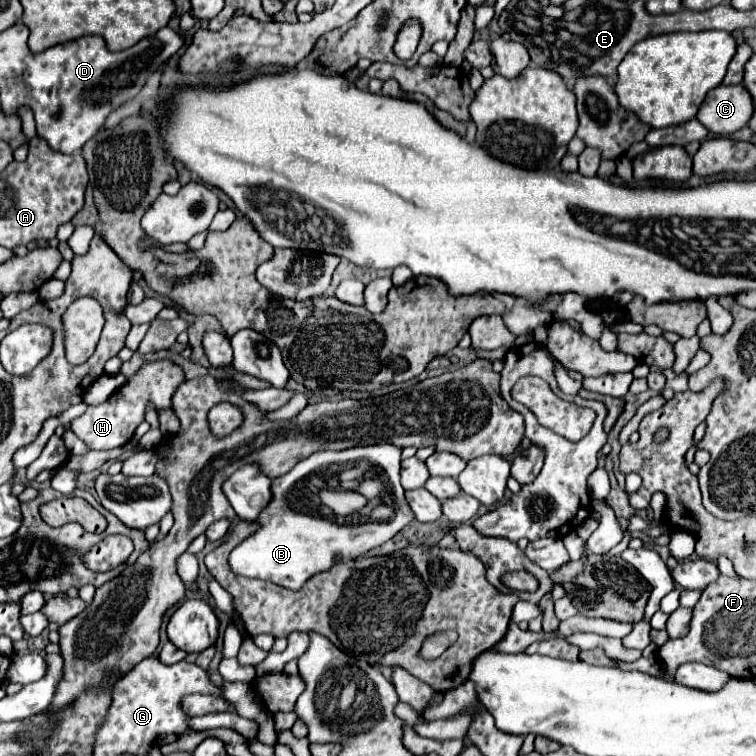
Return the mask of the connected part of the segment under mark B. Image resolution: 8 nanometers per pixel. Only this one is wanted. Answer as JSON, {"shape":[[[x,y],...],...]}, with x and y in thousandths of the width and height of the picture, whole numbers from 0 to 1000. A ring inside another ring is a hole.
{"shape":[[[493,587],[493,590],[472,590],[472,593],[459,593],[451,598],[438,598],[438,595],[425,595],[403,606],[401,611],[393,611],[388,622],[380,627],[369,630],[361,635],[361,648],[364,659],[358,661],[358,669],[348,675],[348,683],[343,683],[345,698],[324,712],[303,735],[306,754],[316,762],[327,765],[343,765],[343,767],[356,767],[366,775],[382,778],[382,780],[396,780],[414,759],[435,754],[446,743],[459,743],[470,741],[472,735],[509,720],[517,714],[525,704],[530,704],[549,683],[538,667],[536,648],[529,638],[530,623],[530,593],[517,590],[517,587]],[[472,608],[488,608],[491,614],[501,616],[513,638],[519,643],[521,656],[521,680],[515,690],[485,690],[485,693],[472,693],[472,696],[448,696],[438,688],[430,685],[417,685],[411,680],[398,677],[398,651],[396,646],[403,646],[403,632],[411,630],[414,624],[433,619],[438,614],[454,614],[454,611],[472,611]]]}

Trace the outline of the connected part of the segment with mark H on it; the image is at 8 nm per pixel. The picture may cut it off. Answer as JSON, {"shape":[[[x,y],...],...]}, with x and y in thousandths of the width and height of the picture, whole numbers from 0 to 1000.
{"shape":[[[224,476],[194,479],[176,500],[171,500],[163,513],[155,516],[152,524],[131,537],[115,540],[112,548],[94,556],[91,569],[97,569],[115,587],[118,595],[147,595],[165,590],[176,579],[179,566],[189,558],[194,532],[202,532],[208,540],[226,540],[226,524],[242,503],[242,489]]]}

